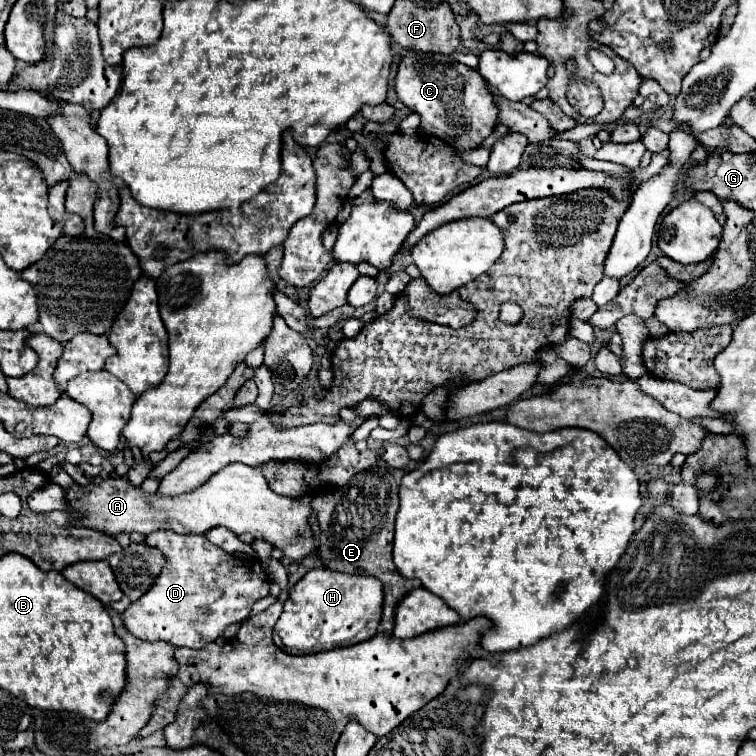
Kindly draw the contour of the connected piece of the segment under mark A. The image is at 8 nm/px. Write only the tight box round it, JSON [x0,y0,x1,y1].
[66,463,316,561]

